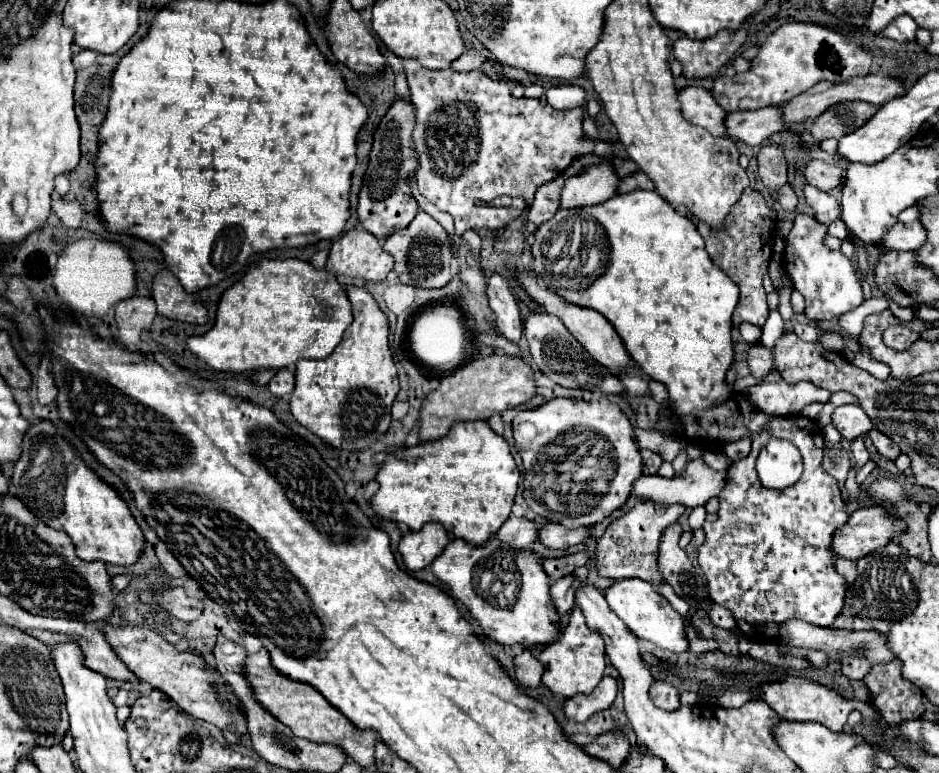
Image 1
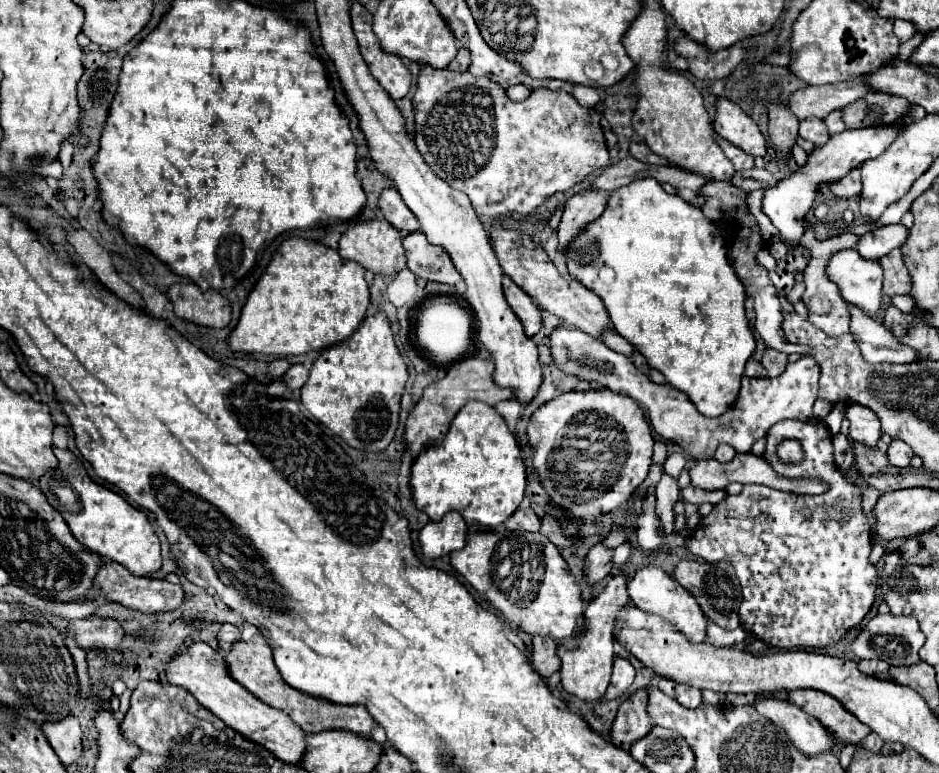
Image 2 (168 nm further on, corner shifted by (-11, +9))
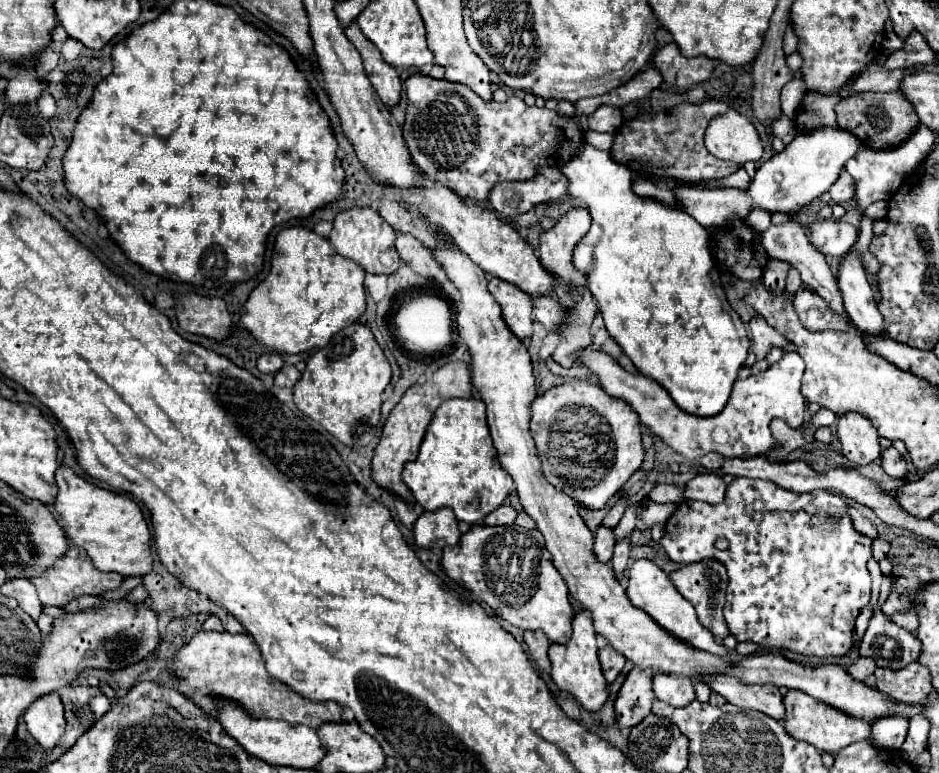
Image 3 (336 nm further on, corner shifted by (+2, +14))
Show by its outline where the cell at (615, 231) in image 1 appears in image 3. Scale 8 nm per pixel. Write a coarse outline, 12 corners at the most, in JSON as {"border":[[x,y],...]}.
{"border":[[583,144],[573,250],[607,332],[695,416],[747,358],[707,230]]}

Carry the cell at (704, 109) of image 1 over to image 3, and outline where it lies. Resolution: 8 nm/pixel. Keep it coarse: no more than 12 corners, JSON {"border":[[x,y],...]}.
{"border":[[731,108],[709,122],[705,146],[739,164],[763,154],[755,126]]}

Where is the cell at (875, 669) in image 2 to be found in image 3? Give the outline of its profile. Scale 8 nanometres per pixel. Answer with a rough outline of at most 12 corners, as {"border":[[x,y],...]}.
{"border":[[859,658],[847,670],[853,678],[865,680],[877,664],[873,658]]}

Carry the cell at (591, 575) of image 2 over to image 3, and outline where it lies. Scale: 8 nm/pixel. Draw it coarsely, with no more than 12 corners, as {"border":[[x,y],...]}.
{"border":[[605,526],[595,532],[593,552],[607,564],[615,546],[613,532]]}

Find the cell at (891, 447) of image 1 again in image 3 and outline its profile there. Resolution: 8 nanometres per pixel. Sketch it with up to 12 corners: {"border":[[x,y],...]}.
{"border":[[893,446],[883,450],[881,466],[887,474],[909,474],[905,460]]}

